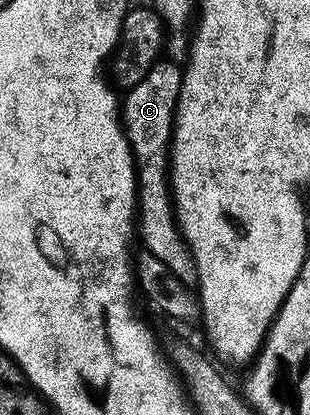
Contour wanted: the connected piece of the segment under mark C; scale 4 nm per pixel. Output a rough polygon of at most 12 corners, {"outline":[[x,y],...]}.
{"outline":[[158,61],[127,88],[143,250],[198,284],[176,224],[170,152],[181,64]]}

